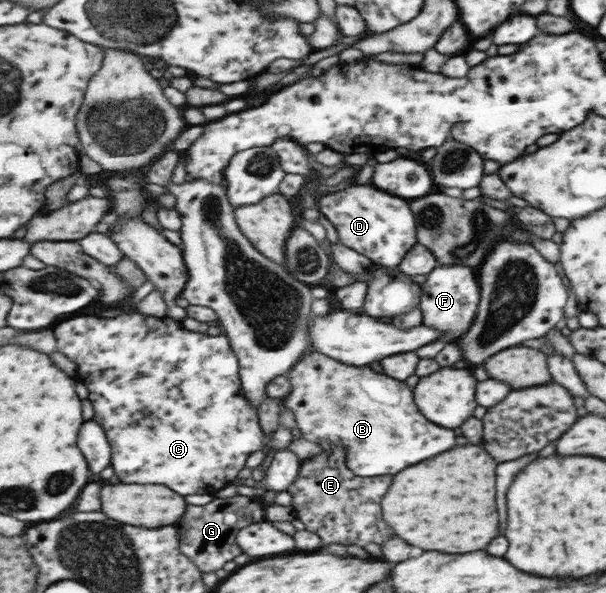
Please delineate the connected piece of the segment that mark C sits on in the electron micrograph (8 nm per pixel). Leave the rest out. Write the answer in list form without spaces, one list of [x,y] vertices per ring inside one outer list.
[[[142,312],[123,313],[119,317],[75,317],[63,319],[56,323],[53,331],[56,336],[57,349],[72,360],[78,367],[77,378],[89,388],[89,397],[94,409],[93,419],[105,429],[107,438],[113,445],[113,467],[119,471],[117,477],[123,483],[141,483],[141,485],[169,485],[173,491],[181,495],[214,495],[215,492],[229,483],[234,482],[235,476],[245,466],[246,459],[255,451],[264,449],[264,435],[258,423],[257,409],[250,400],[245,399],[238,379],[238,360],[230,341],[224,335],[211,336],[207,333],[189,331],[183,327],[182,321],[173,317],[151,316]]]

